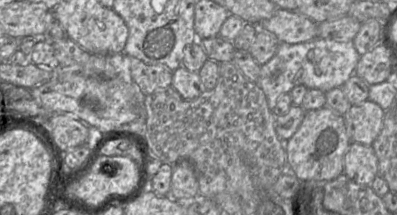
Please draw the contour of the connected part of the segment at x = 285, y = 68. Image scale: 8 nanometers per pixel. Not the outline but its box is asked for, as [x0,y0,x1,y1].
[256,38,360,110]

